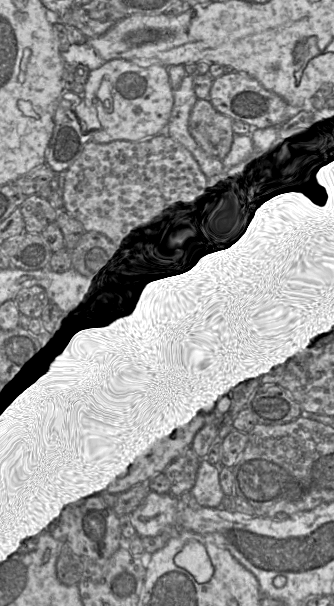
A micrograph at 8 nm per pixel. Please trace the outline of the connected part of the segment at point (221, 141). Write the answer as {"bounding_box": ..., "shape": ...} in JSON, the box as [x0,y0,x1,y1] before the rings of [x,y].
{"bounding_box":[189,99,234,161],"shape":[[[198,99],[189,117],[189,131],[203,151],[222,161],[234,140],[233,120],[218,112],[209,100]]]}

